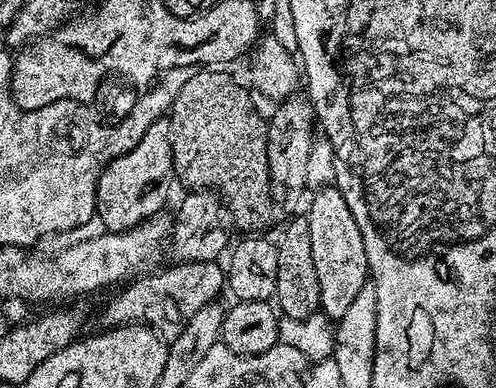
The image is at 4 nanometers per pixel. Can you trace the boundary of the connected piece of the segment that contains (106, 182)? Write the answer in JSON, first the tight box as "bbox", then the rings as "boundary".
{"bbox":[96,117,172,232],"boundary":[[[156,117],[141,130],[140,138],[127,151],[119,152],[105,163],[96,186],[96,215],[109,232],[129,231],[165,210],[164,202],[172,183],[172,120]]]}

